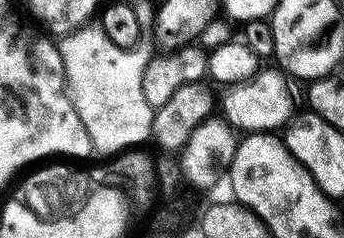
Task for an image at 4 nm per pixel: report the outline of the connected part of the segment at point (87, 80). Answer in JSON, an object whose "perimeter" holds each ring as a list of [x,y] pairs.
{"perimeter":[[[100,27],[94,28],[93,38],[89,41],[88,28],[75,29],[71,33],[64,34],[60,38],[59,48],[63,67],[65,68],[65,88],[69,94],[69,102],[75,107],[83,127],[87,129],[87,135],[93,144],[93,153],[109,153],[116,155],[125,150],[144,146],[150,140],[153,131],[153,115],[155,109],[147,103],[143,93],[143,77],[145,68],[149,65],[151,53],[138,47],[136,49],[124,49],[115,47],[111,39]]]}

